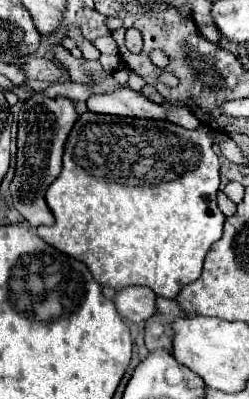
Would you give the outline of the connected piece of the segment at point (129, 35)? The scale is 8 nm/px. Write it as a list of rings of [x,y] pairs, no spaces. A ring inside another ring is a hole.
[[[134,27],[127,28],[125,32],[125,46],[133,52],[139,54],[143,49],[143,39],[139,30]]]

